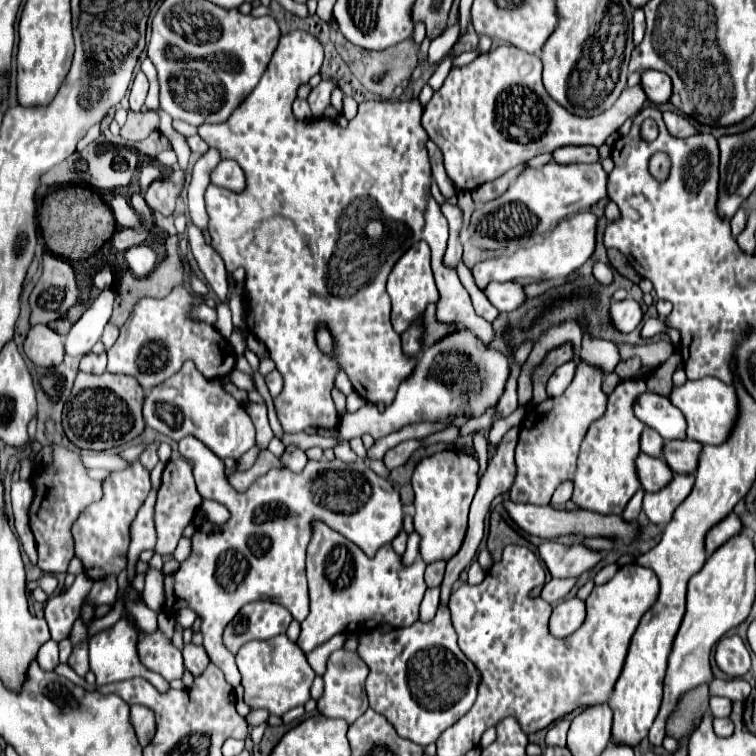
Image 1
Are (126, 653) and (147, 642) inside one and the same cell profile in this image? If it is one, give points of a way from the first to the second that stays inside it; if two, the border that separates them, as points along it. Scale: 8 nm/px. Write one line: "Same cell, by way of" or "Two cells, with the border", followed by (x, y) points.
Two cells, with the border (134, 625), (135, 632), (137, 633), (136, 649), (141, 664), (154, 671), (154, 673), (159, 673), (169, 682)

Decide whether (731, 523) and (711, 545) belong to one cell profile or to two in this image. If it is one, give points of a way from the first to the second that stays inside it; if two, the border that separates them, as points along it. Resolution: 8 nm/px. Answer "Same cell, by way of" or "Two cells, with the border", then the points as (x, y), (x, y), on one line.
Same cell, by way of (716, 534)

